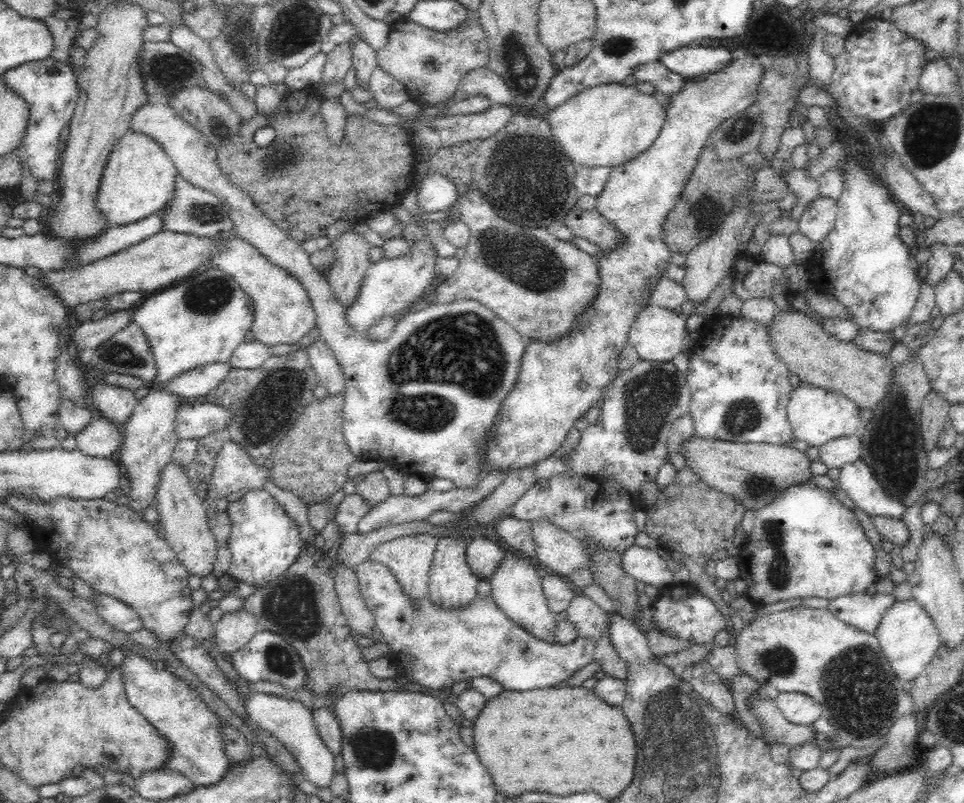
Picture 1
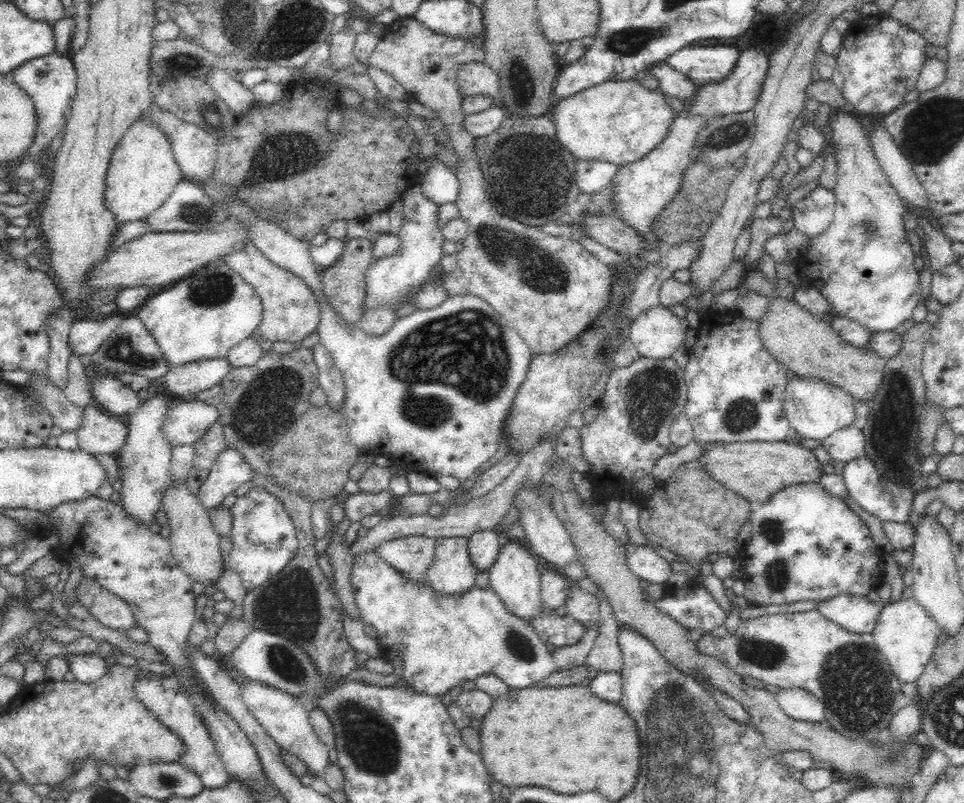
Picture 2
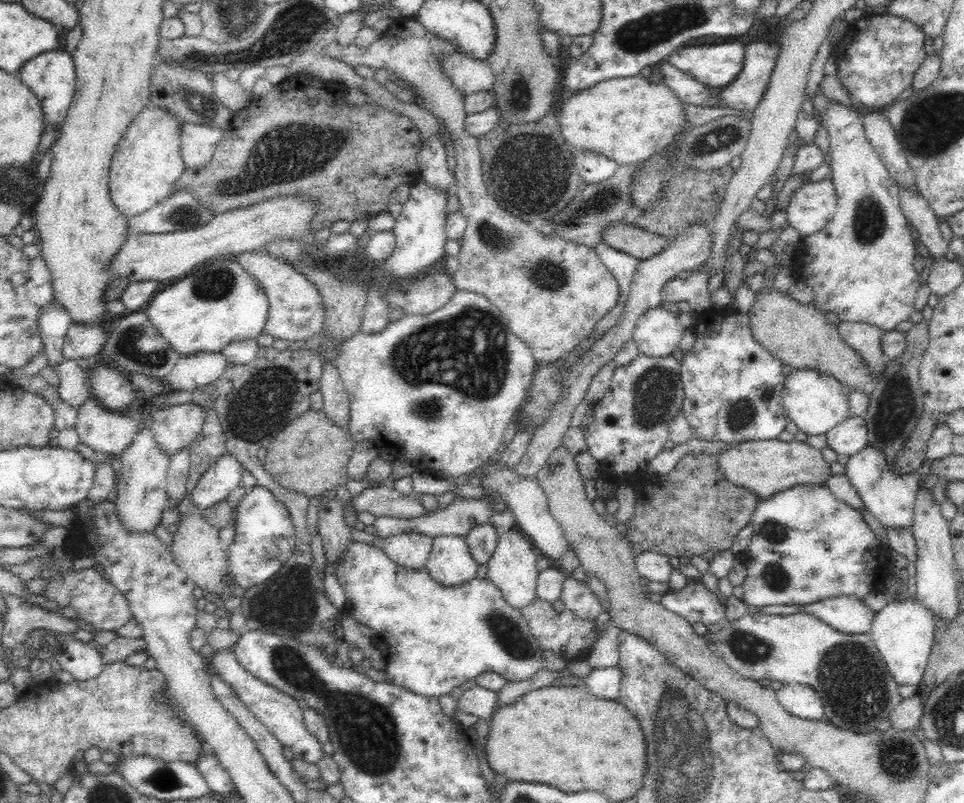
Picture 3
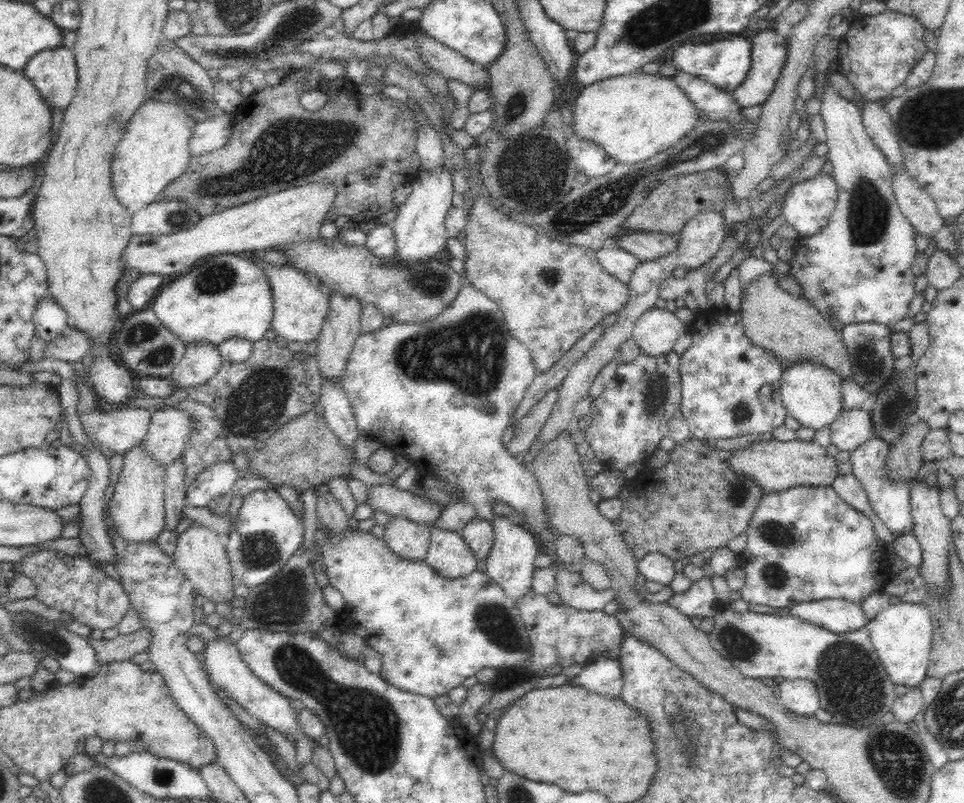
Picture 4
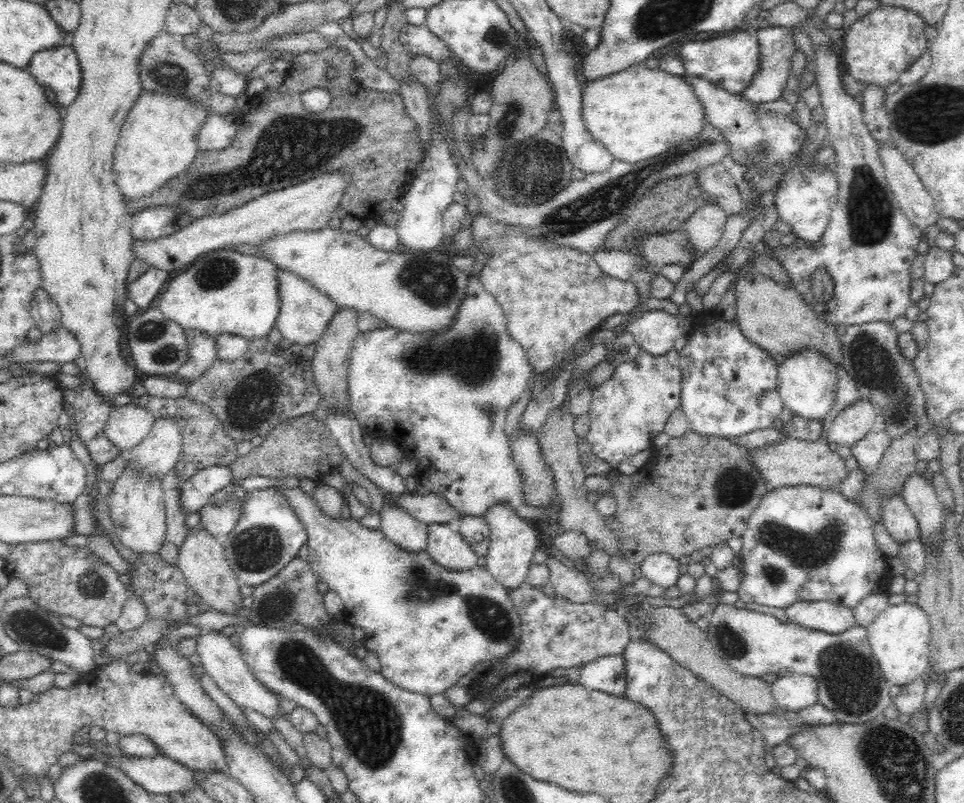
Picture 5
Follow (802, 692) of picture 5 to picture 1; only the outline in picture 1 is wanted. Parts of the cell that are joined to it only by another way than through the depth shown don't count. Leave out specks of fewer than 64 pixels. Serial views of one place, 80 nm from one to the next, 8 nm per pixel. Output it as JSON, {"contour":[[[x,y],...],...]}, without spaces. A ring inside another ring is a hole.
{"contour":[[[782,692],[774,702],[784,718],[795,725],[813,725],[822,716],[820,703],[808,695]]]}

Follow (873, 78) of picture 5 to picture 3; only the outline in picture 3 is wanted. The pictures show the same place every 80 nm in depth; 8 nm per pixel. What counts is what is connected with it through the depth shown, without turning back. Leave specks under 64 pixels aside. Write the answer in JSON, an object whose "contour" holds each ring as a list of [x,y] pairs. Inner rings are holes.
{"contour":[[[885,13],[865,15],[859,22],[851,24],[846,36],[838,40],[838,46],[834,53],[837,61],[836,76],[838,81],[850,93],[850,97],[854,98],[856,102],[860,102],[862,106],[884,110],[894,101],[900,99],[899,96],[903,90],[913,83],[914,74],[918,72],[920,64],[926,58],[925,40],[924,31],[910,20]]]}

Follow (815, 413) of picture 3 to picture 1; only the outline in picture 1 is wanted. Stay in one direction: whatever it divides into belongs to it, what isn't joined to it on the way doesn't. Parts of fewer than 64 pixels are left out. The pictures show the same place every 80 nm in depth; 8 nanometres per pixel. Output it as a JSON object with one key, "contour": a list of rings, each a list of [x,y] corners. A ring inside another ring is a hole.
{"contour":[[[800,383],[792,391],[787,416],[793,431],[794,440],[808,443],[810,448],[823,446],[836,438],[852,438],[860,436],[863,429],[860,423],[860,408],[854,401],[820,387],[812,387]]]}

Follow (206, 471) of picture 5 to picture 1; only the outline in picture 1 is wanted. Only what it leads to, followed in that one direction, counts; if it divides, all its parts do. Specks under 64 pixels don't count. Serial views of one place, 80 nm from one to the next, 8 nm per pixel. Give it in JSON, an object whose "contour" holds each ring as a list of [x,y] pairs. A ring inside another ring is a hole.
{"contour":[[[230,440],[218,452],[213,467],[208,498],[204,501],[211,511],[218,499],[227,494],[242,491],[264,490],[264,484],[272,481],[270,472],[253,462],[246,449]]]}

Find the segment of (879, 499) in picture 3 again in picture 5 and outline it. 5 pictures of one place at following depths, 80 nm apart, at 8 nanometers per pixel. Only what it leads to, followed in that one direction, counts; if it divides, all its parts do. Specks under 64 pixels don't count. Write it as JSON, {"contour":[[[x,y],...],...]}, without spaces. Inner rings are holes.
{"contour":[[[878,426],[852,446],[851,456],[858,463],[858,470],[861,470],[866,478],[878,470],[882,456],[890,447],[892,440],[884,428]],[[892,494],[882,502],[881,522],[897,543],[919,540],[920,531],[903,494]]]}

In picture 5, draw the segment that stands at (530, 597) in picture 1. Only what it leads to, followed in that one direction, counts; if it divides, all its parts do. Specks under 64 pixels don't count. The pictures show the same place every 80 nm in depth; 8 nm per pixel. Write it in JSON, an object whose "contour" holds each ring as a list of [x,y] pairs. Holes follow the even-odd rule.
{"contour":[[[509,503],[493,504],[482,517],[488,523],[491,532],[489,550],[485,556],[485,569],[496,582],[504,586],[507,592],[515,591],[526,583],[533,555],[539,549],[538,538],[534,531],[535,523],[518,517]]]}

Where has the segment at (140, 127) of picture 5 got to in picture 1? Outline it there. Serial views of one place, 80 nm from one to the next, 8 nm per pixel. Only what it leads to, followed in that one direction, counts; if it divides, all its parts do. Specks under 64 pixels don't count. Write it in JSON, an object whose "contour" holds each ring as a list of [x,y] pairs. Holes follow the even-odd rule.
{"contour":[[[127,131],[112,148],[112,152],[108,156],[108,162],[104,166],[100,186],[98,186],[98,194],[96,194],[97,210],[106,218],[107,226],[110,227],[144,220],[165,208],[166,202],[174,191],[176,176],[175,164],[154,139],[150,139],[148,135]]]}

